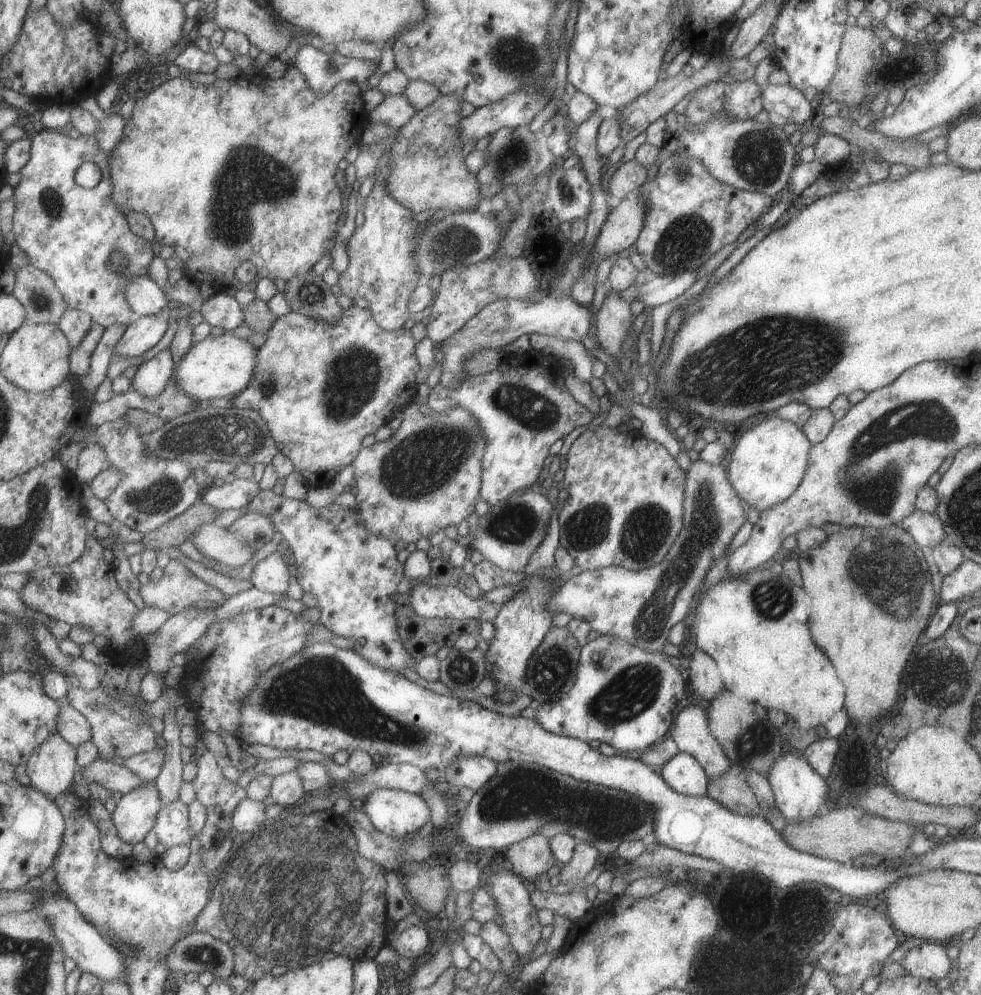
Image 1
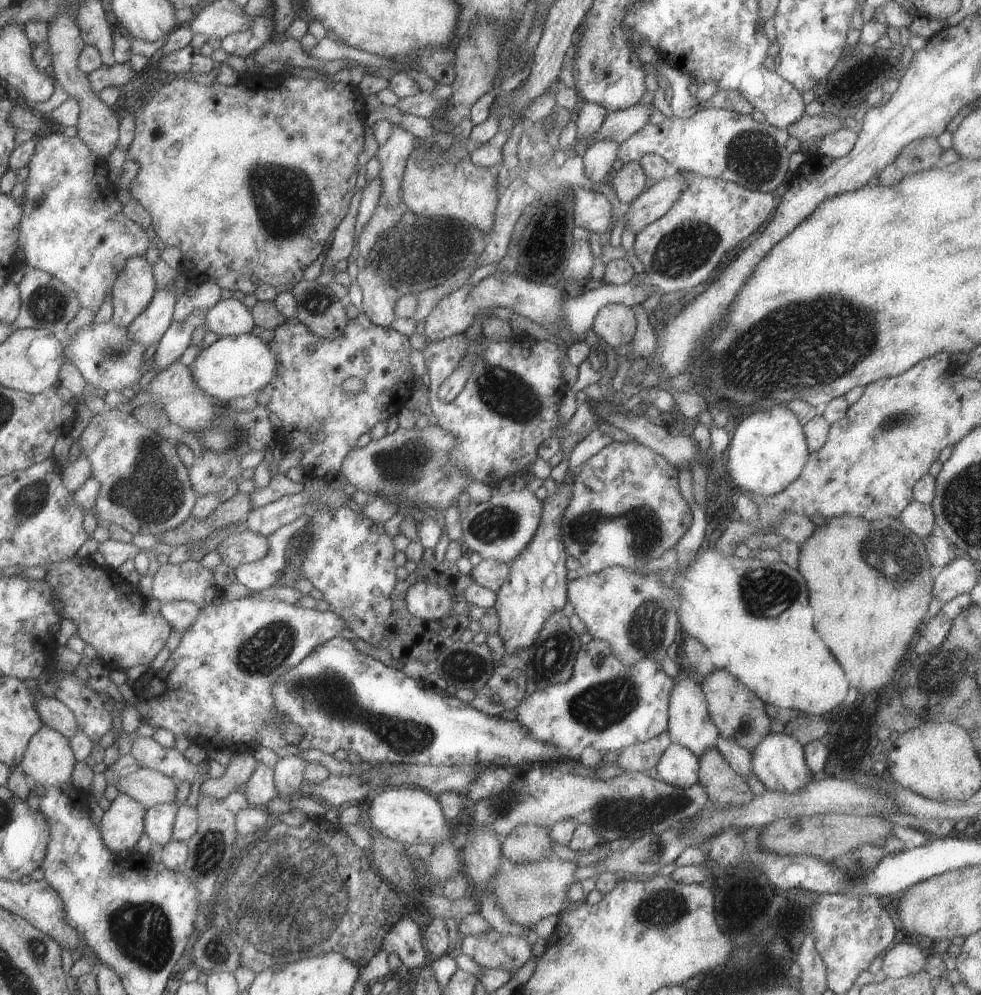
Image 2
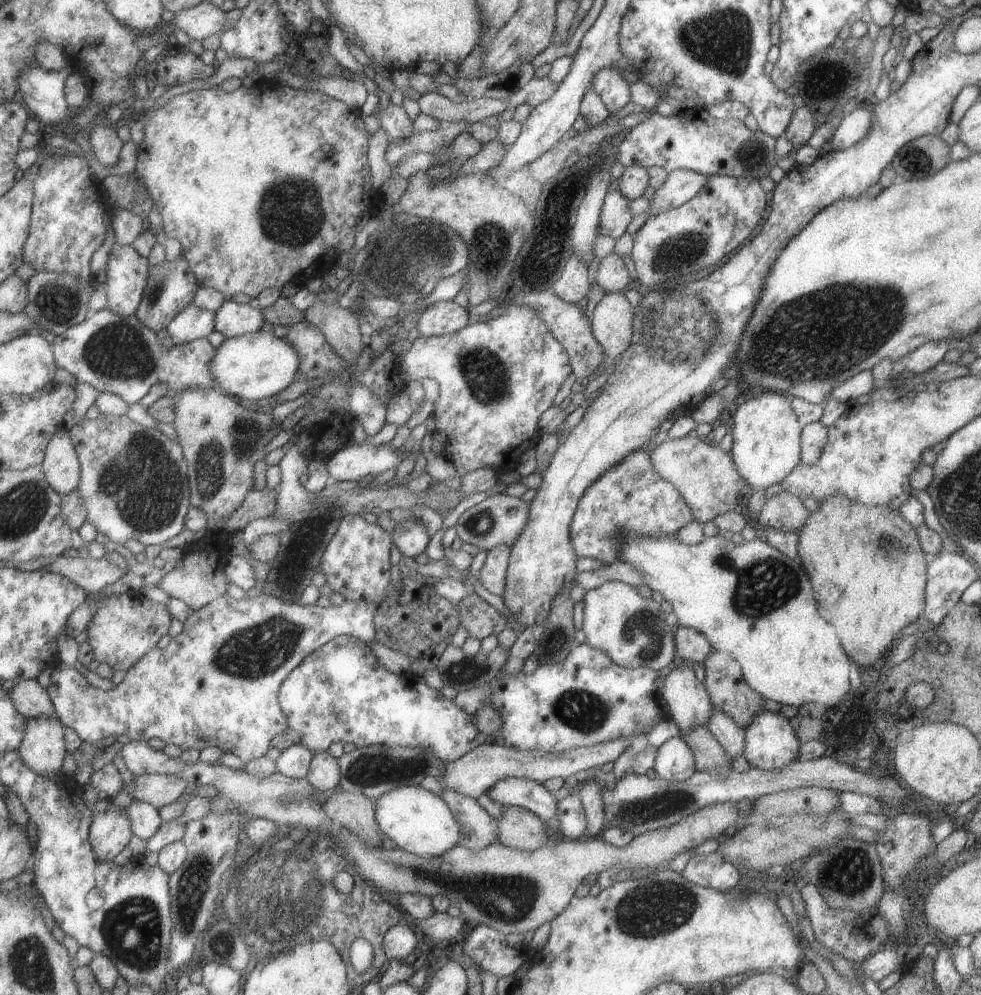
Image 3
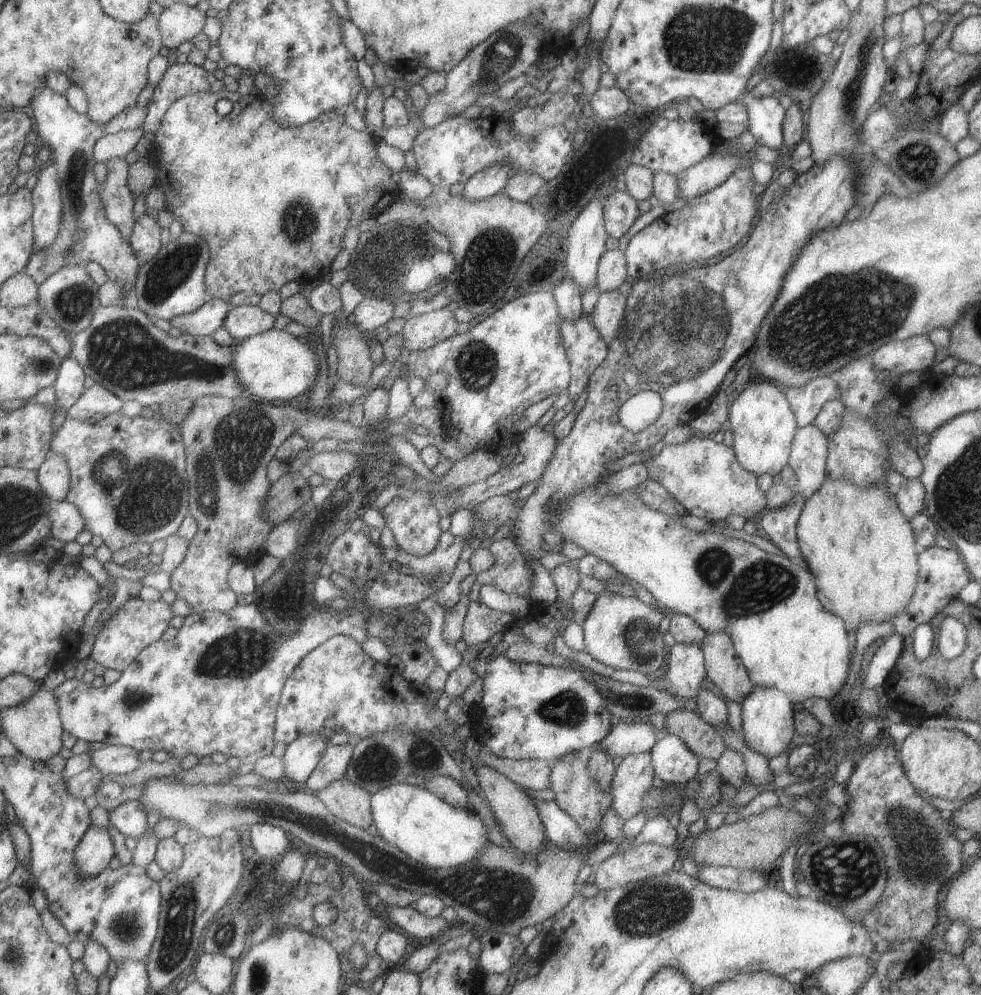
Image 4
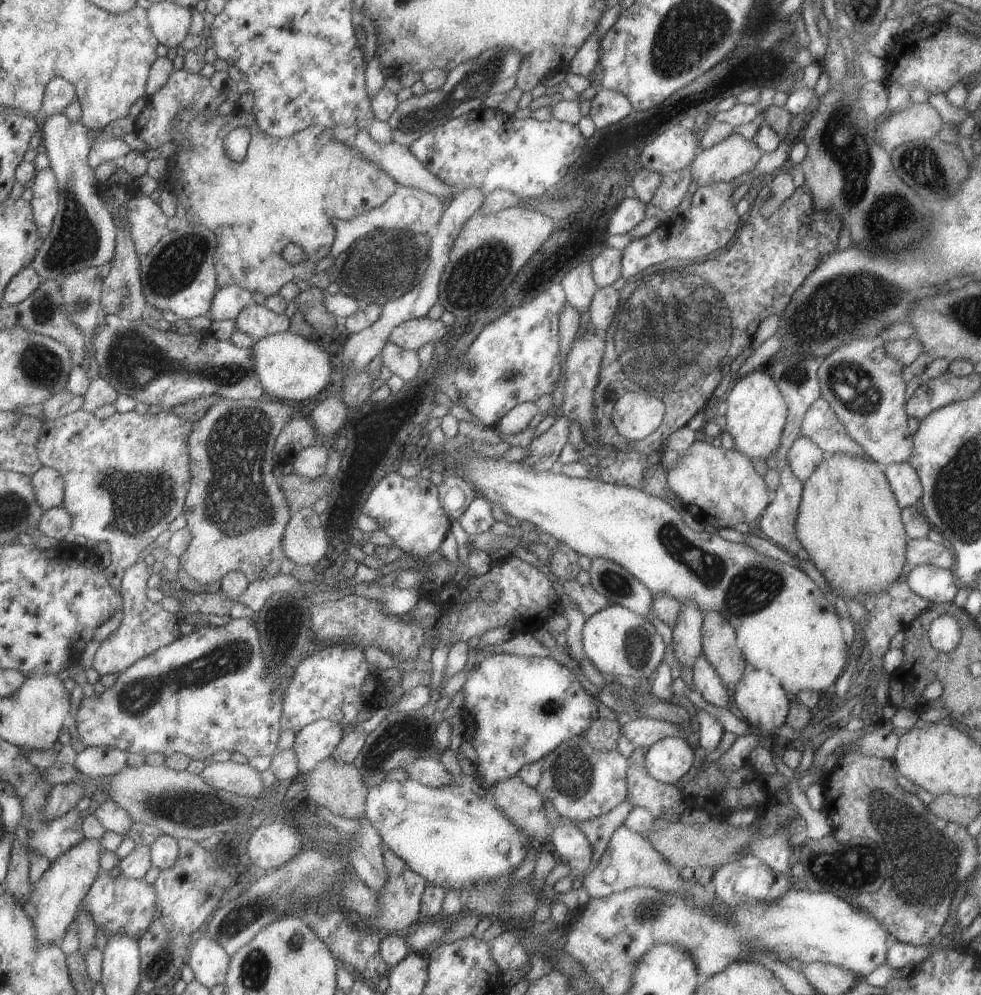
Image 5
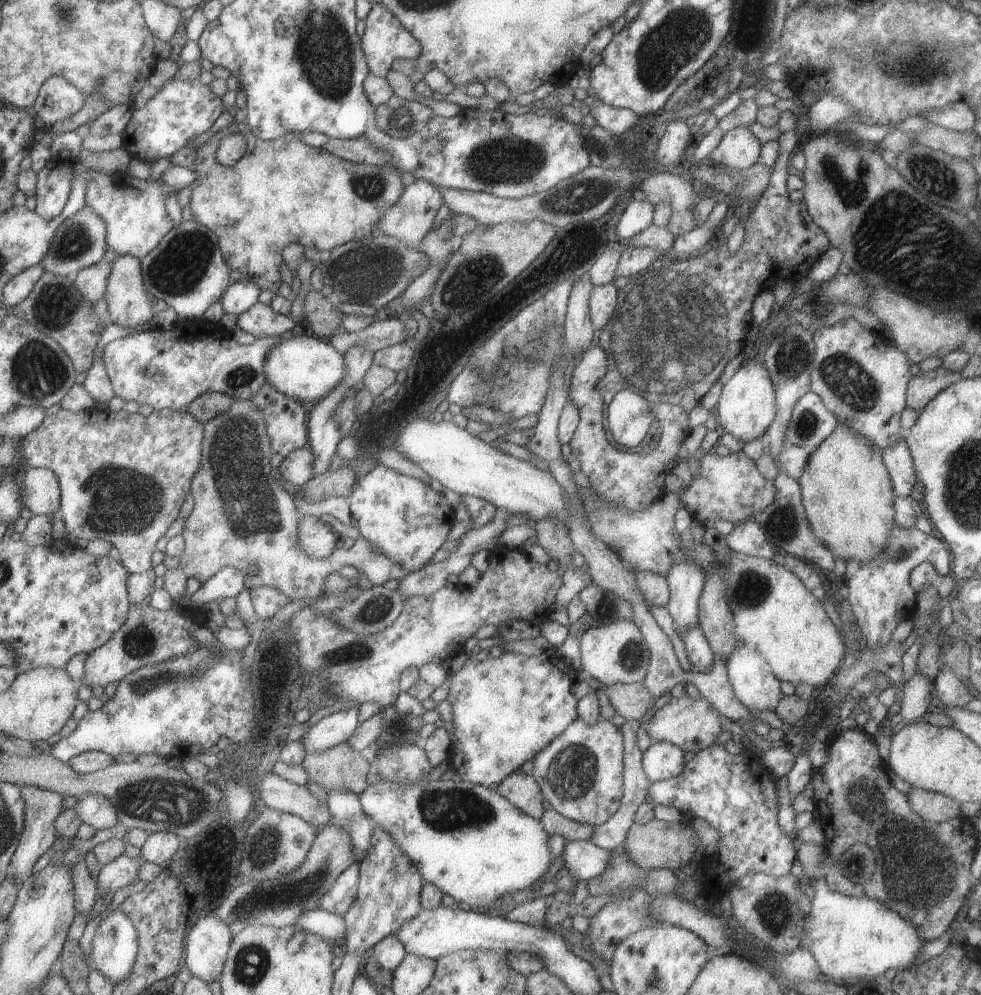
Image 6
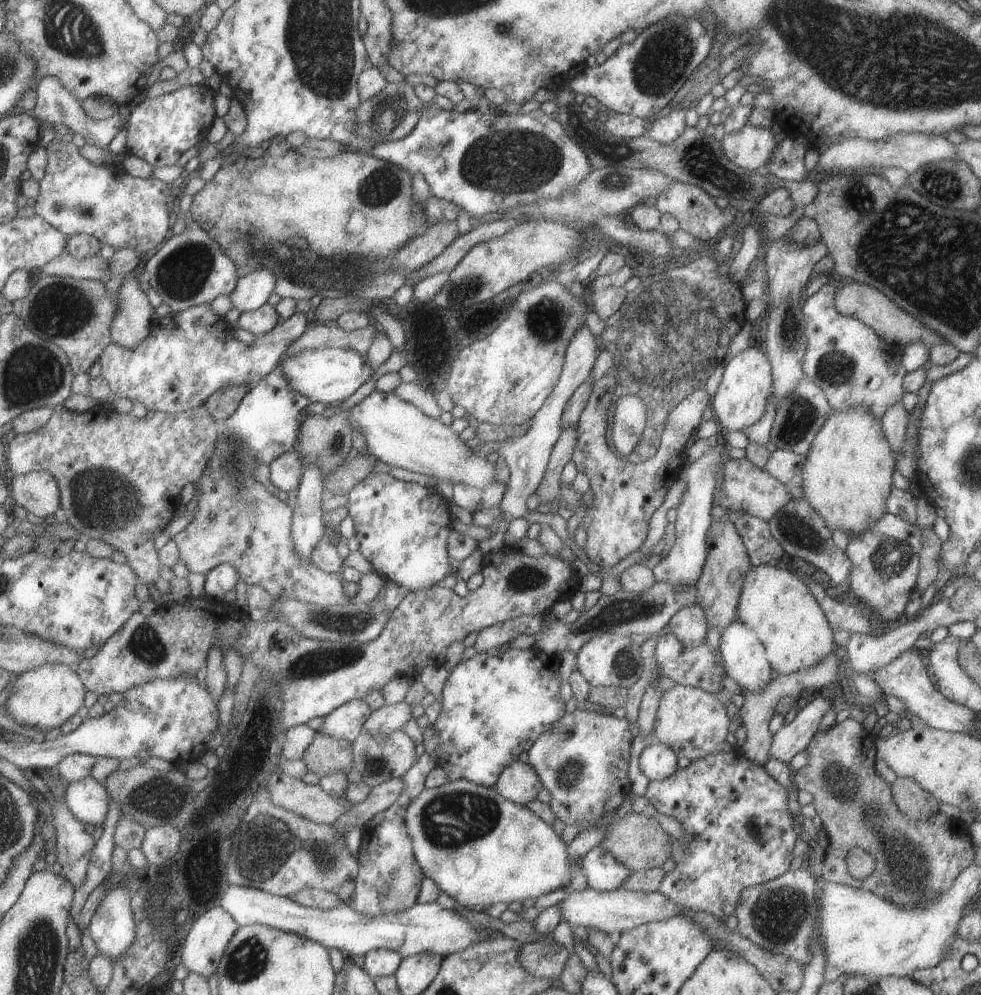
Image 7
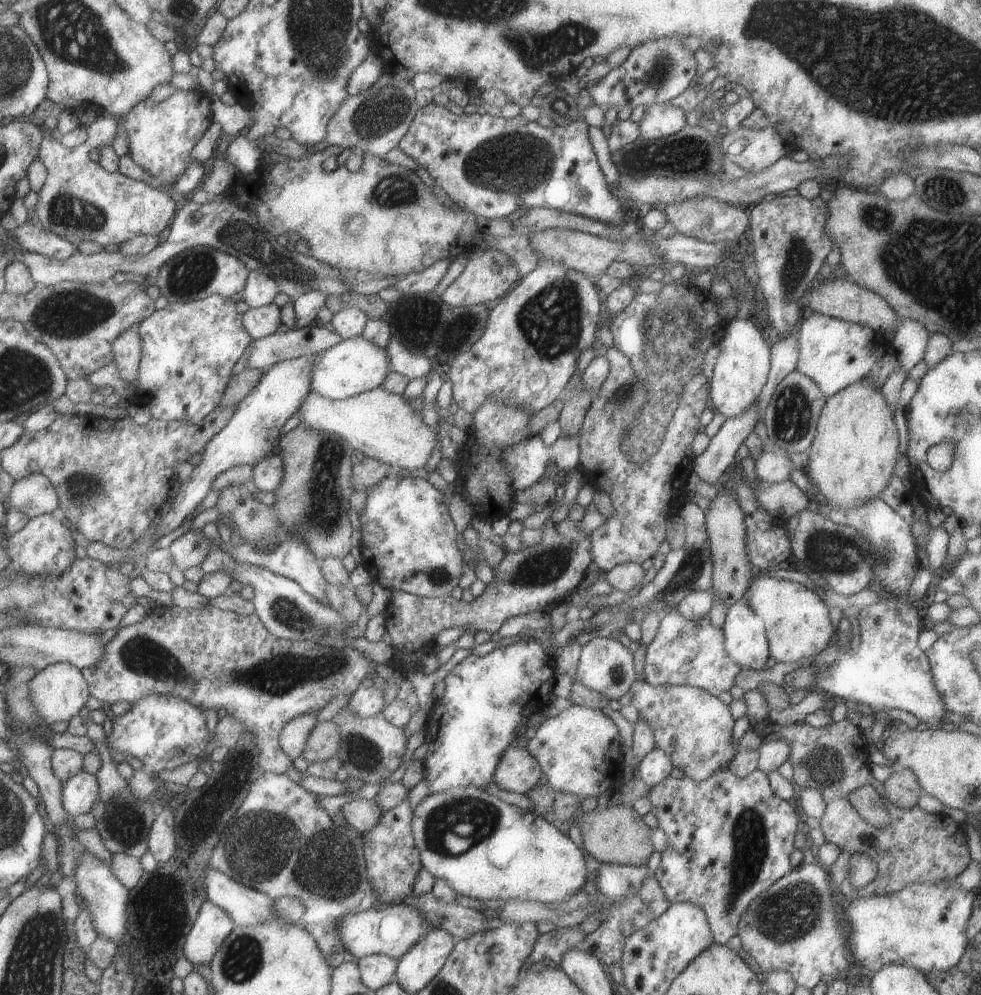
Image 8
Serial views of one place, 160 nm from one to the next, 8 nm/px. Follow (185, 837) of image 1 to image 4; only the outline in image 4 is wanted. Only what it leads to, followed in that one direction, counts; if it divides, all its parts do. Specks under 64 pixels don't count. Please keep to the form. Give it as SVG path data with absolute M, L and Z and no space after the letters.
M127 801L109 812L110 822L123 835L140 839L145 830L147 832L150 830L147 811L143 801Z

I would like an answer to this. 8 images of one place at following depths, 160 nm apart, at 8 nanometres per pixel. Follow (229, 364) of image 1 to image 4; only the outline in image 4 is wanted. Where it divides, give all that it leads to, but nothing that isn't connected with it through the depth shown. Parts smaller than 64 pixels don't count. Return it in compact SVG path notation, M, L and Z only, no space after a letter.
M271 328L244 338L231 348L237 380L252 398L262 402L275 400L280 403L295 398L307 391L309 386L313 386L318 369L314 351L301 337L295 337L284 329Z

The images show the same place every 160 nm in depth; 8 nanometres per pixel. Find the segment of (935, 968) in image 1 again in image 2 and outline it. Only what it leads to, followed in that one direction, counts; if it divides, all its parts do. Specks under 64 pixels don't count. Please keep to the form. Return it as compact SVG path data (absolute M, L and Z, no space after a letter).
M897 943L883 952L880 970L886 977L891 978L917 974L925 966L929 956L926 950L915 944Z

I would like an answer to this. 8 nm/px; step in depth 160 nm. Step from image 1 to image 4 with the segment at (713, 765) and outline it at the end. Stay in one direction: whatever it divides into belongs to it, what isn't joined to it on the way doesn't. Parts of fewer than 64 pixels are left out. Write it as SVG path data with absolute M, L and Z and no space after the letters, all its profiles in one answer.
M676 643L667 652L668 668L650 677L651 687L681 700L695 702L701 680L706 676L702 650L697 645Z

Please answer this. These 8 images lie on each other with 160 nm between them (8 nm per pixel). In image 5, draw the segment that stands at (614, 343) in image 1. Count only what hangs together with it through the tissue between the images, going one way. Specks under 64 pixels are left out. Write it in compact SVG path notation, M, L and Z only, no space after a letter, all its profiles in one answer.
M611 286L597 288L592 296L588 308L589 320L595 327L595 334L602 339L606 334L611 319L616 316L618 302L618 290L613 289Z

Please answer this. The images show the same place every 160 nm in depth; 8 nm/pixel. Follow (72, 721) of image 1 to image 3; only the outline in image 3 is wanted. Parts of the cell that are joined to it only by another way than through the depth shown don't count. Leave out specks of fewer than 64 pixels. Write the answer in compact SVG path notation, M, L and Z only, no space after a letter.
M36 679L20 680L9 692L16 709L28 719L57 716L48 687L41 686Z

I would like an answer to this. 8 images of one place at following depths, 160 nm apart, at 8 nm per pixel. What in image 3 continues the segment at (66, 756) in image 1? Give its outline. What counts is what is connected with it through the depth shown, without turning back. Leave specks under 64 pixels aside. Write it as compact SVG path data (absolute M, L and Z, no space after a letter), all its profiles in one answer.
M57 716L30 718L19 750L26 765L39 774L59 774L69 754L66 727Z

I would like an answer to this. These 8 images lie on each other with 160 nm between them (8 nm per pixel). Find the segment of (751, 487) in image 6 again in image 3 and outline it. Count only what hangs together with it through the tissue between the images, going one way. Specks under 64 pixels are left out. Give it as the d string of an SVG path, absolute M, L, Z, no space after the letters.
M690 433L676 439L667 438L649 454L655 472L677 489L696 522L703 524L718 514L741 509L737 492L748 485L739 476L730 453L723 452L717 445Z

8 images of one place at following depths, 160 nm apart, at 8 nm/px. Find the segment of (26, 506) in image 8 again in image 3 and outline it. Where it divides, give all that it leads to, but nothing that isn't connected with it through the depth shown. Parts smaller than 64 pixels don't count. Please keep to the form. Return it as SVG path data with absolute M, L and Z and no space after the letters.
M62 426L55 432L41 466L51 486L62 495L78 488L82 479L82 460L71 438L70 428Z

